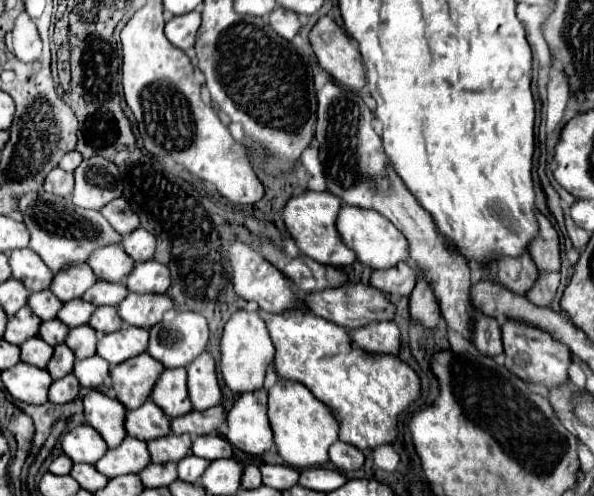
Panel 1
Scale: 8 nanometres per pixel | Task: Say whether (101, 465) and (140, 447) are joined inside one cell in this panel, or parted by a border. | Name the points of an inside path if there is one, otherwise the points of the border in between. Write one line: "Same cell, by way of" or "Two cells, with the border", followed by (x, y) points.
Same cell, by way of (124, 447)

